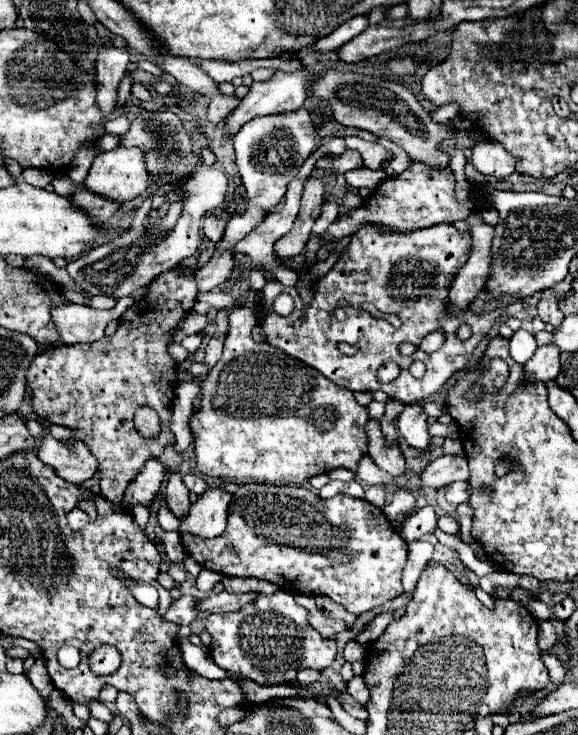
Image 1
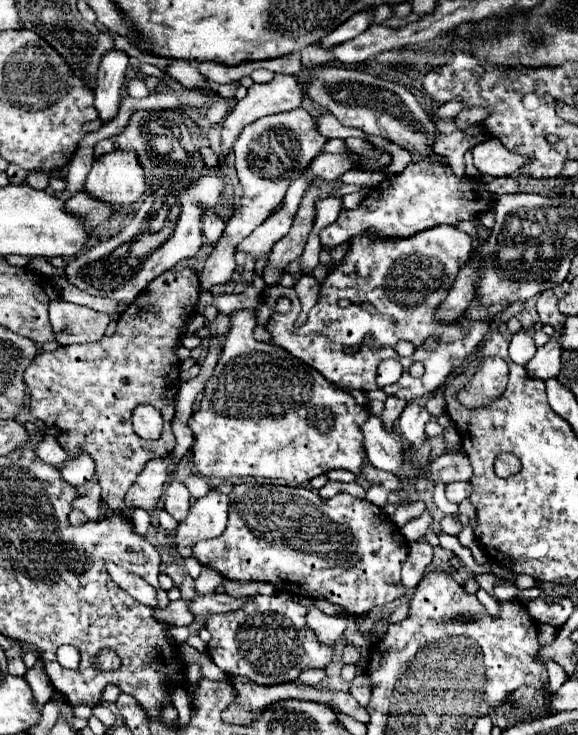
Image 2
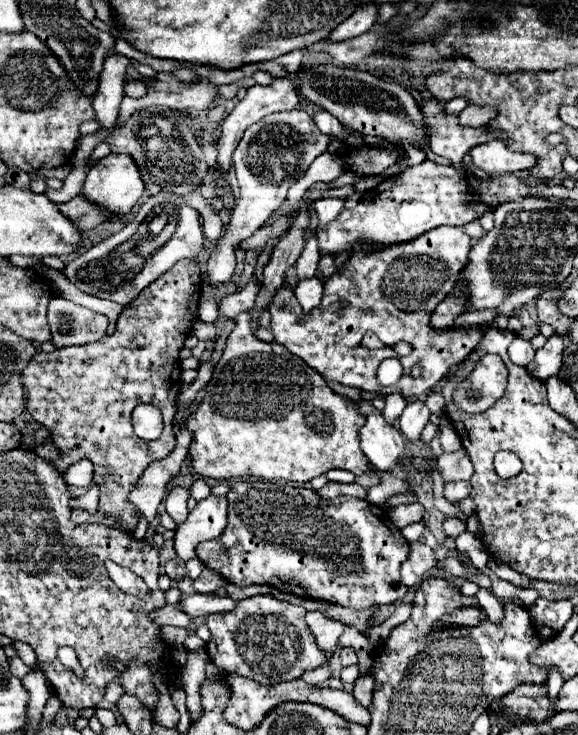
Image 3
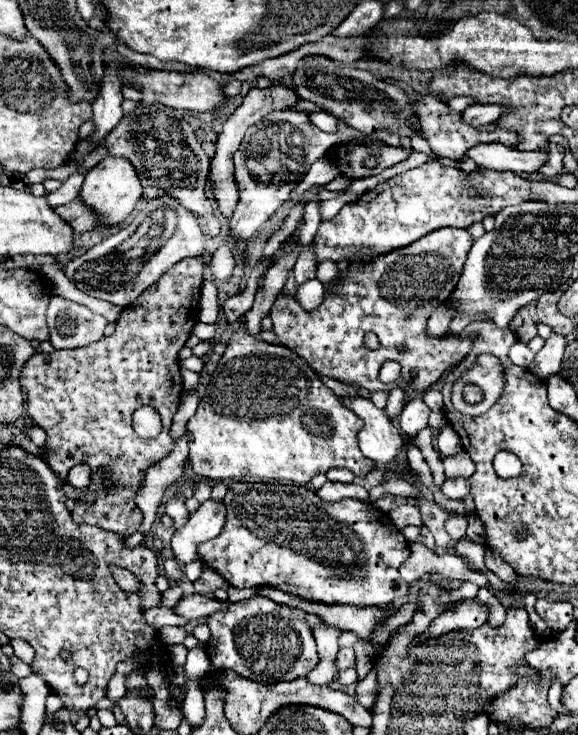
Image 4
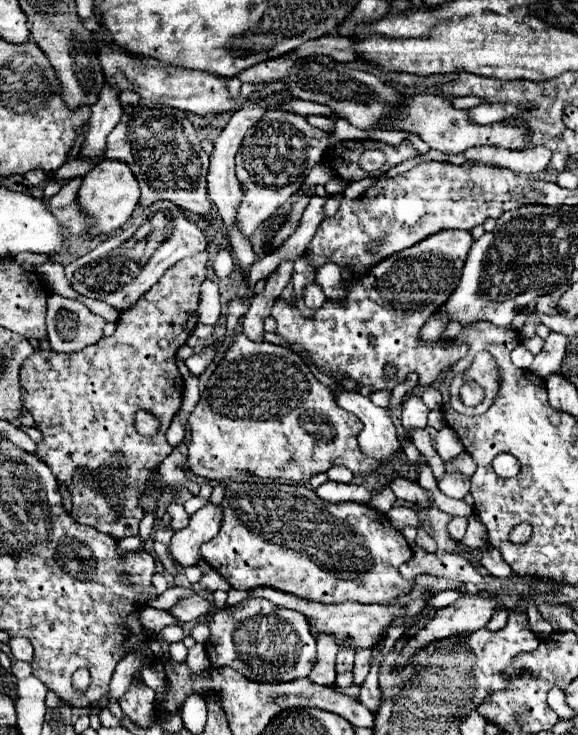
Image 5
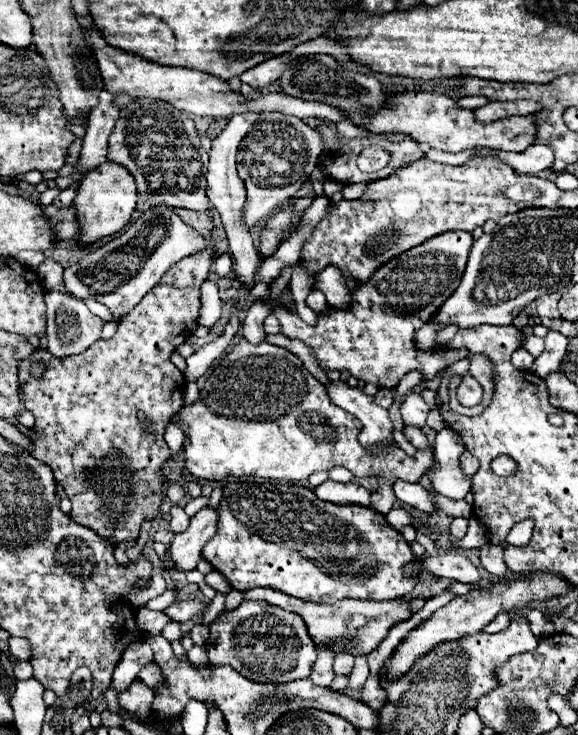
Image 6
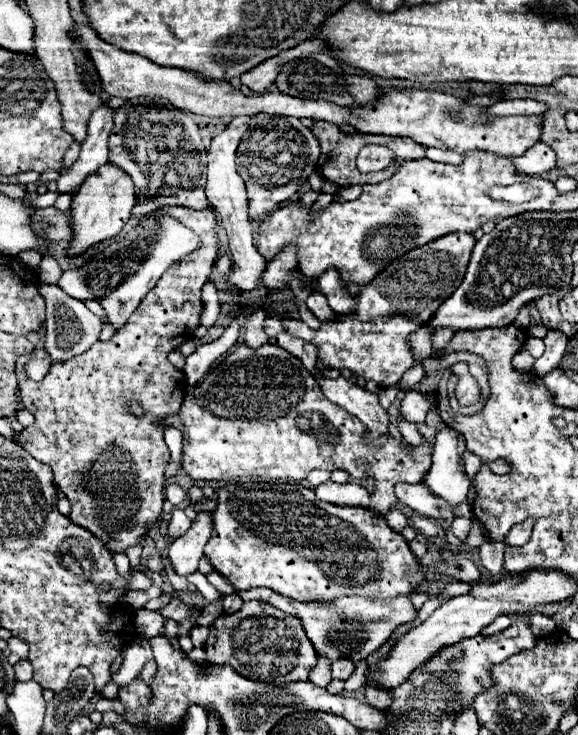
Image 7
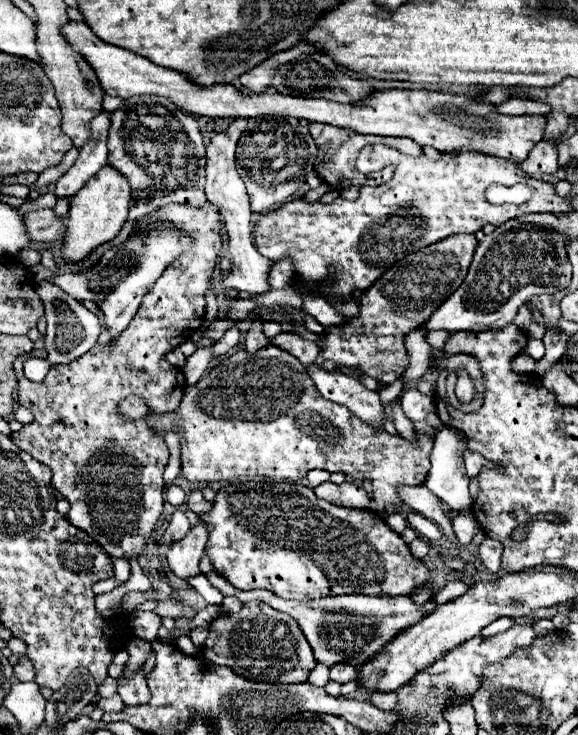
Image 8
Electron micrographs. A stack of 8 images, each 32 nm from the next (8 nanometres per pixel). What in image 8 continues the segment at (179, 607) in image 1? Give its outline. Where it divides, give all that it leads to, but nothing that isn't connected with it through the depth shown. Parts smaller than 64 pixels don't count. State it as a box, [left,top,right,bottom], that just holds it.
[132,612,162,640]

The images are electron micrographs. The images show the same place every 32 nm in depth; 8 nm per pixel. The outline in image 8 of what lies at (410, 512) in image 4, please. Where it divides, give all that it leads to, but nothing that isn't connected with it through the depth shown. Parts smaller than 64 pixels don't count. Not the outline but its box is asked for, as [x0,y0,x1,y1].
[386,512,408,534]

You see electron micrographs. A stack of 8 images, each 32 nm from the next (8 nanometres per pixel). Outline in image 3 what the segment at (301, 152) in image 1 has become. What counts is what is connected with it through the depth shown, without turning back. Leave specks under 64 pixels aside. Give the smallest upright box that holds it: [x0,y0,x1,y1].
[204,108,334,286]

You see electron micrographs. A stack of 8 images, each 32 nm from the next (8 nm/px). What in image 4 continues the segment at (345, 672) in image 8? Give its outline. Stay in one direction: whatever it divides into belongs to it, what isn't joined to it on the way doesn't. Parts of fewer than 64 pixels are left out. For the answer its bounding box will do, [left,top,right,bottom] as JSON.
[338,648,356,670]

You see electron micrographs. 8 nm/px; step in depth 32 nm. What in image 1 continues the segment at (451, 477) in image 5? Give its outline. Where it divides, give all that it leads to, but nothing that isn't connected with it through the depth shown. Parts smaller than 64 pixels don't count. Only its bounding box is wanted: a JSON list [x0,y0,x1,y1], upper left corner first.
[446,482,472,506]

